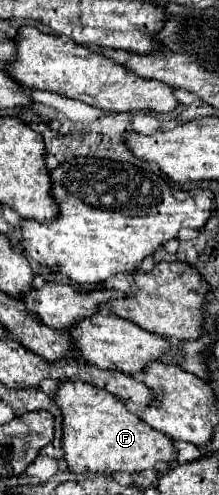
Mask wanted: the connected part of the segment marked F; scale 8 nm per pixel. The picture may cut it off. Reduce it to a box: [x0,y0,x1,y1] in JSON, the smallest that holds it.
[53,381,177,473]

